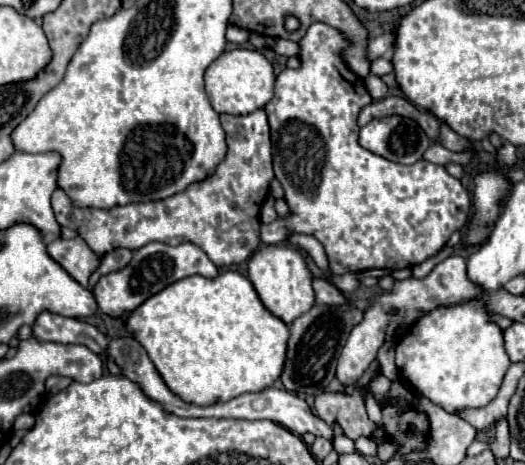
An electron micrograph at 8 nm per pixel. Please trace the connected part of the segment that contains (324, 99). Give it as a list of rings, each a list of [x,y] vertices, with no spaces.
[[[313,23],[307,29],[307,35],[301,39],[301,67],[299,69],[287,69],[283,71],[277,81],[275,81],[275,95],[273,99],[265,105],[267,117],[269,117],[269,125],[271,125],[271,141],[273,141],[273,169],[275,169],[275,177],[279,179],[283,191],[285,191],[285,201],[289,207],[289,213],[285,217],[275,219],[269,225],[261,225],[261,241],[267,245],[279,245],[283,241],[287,241],[289,235],[293,233],[305,233],[305,235],[313,235],[327,253],[329,259],[329,271],[331,275],[345,275],[349,273],[357,273],[357,271],[367,271],[367,269],[389,269],[389,271],[397,271],[397,269],[407,269],[407,267],[415,267],[419,263],[423,263],[425,259],[437,255],[445,243],[449,241],[451,233],[455,229],[461,229],[467,223],[467,217],[471,213],[471,199],[467,189],[461,185],[459,179],[451,177],[447,173],[447,169],[443,165],[435,165],[429,161],[417,161],[413,165],[399,165],[393,161],[387,161],[367,149],[363,149],[357,143],[357,135],[359,135],[359,127],[357,127],[357,115],[359,109],[369,105],[373,99],[369,97],[365,83],[361,77],[357,77],[341,59],[341,51],[347,47],[347,39],[343,33],[339,33],[337,29],[325,25],[325,23]]]

